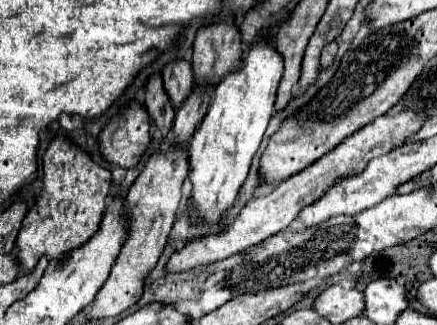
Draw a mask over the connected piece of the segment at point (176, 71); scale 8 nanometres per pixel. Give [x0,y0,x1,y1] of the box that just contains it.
[162,58,194,108]

